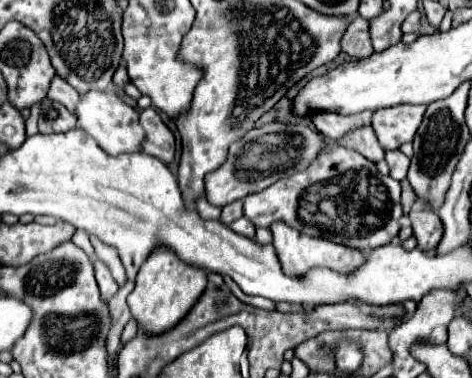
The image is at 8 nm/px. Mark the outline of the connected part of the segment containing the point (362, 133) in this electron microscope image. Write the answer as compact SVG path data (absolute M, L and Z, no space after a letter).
M371 125L353 129L351 133L347 133L347 137L343 137L341 145L347 147L347 149L353 149L357 153L361 153L365 159L369 159L373 163L379 163L385 157L385 151L379 145L379 141L377 141L375 131L373 131Z

